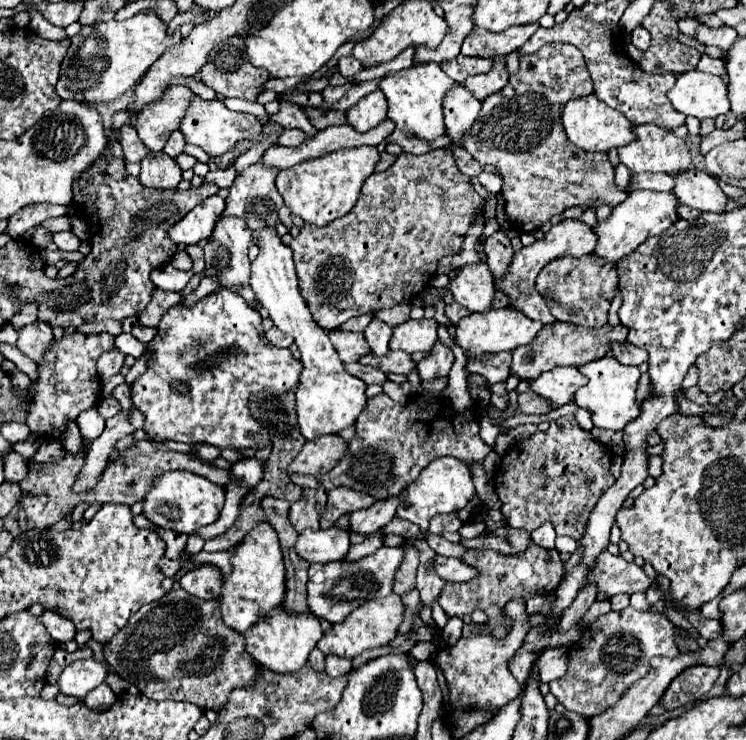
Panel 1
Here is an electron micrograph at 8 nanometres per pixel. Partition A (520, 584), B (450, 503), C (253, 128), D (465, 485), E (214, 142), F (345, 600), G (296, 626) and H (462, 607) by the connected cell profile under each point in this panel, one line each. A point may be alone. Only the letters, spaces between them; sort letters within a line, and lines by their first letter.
A H
B D
C E
F
G

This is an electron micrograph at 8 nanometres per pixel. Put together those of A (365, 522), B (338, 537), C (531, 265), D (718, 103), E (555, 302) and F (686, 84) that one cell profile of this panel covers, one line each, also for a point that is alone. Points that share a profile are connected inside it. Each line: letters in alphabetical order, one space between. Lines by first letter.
A
B
C
D F
E

